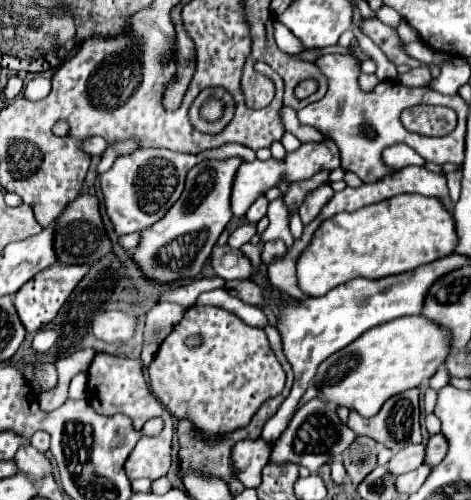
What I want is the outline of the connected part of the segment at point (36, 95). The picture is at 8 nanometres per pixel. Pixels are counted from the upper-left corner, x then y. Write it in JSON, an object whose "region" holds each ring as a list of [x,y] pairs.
{"region":[[[30,80],[22,92],[22,96],[30,102],[40,102],[46,94],[50,94],[50,80]]]}

